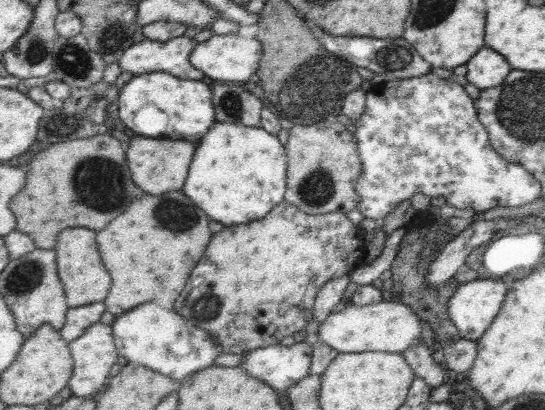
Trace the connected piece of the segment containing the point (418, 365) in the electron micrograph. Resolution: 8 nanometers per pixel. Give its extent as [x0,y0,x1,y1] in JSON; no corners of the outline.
[401,342,446,388]

